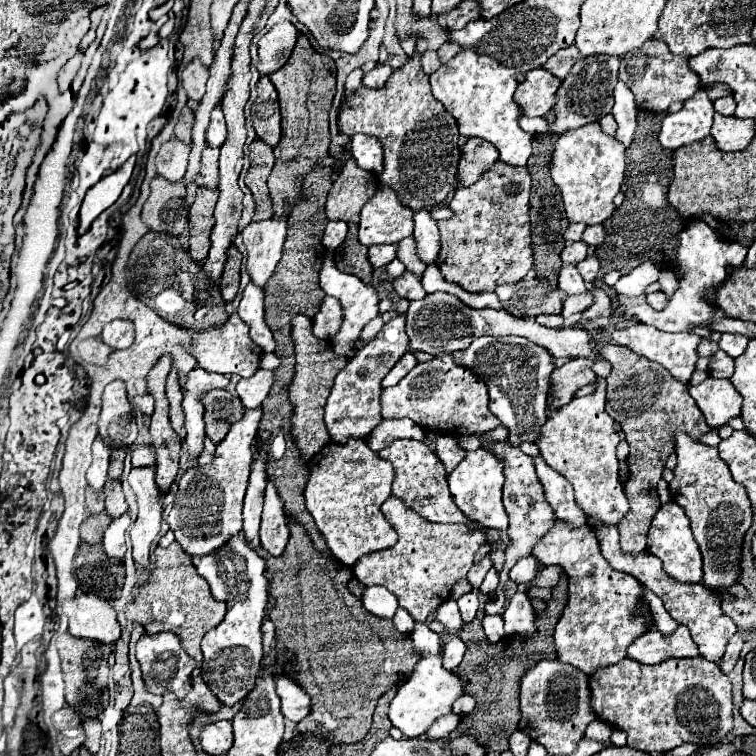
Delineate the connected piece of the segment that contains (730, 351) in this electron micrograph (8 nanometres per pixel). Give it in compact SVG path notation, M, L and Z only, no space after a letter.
M723 333L721 335L721 351L725 351L729 357L739 357L741 353L745 353L747 343L751 341L751 337L745 335L733 335L733 333Z

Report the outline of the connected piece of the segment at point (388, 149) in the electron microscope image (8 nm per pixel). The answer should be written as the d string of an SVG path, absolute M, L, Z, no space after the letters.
M417 39L417 49L415 55L401 67L395 69L393 75L387 79L387 83L381 89L369 89L369 87L359 87L351 95L345 95L341 107L339 107L339 131L345 135L355 135L355 133L365 133L371 137L377 137L383 145L383 173L381 181L387 183L397 197L401 197L401 203L407 205L409 209L433 209L441 205L449 191L453 189L457 181L457 165L459 165L459 131L455 125L455 119L445 111L445 107L433 97L431 85L429 85L429 75L421 67L421 55L428 48L425 39Z

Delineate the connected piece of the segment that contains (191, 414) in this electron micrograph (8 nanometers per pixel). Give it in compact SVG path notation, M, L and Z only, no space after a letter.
M195 367L187 373L187 379L183 383L183 411L185 411L185 445L189 453L197 459L201 453L201 445L205 439L205 423L203 423L203 403L201 395L211 389L225 389L229 385L229 379L219 373L209 373L201 367Z

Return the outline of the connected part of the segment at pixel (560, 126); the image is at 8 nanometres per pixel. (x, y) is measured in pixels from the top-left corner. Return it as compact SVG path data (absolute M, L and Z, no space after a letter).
M589 55L581 57L571 73L565 77L559 93L557 93L557 105L555 111L555 123L543 121L543 117L519 117L519 127L527 133L565 133L569 129L583 127L587 123L599 121L603 115L611 113L613 107L613 89L617 85L617 69L619 69L619 57L613 55Z

